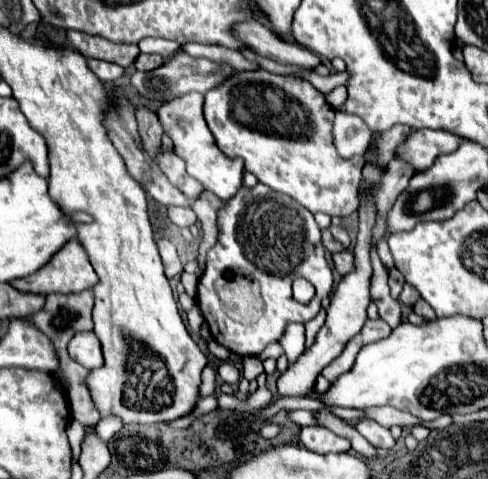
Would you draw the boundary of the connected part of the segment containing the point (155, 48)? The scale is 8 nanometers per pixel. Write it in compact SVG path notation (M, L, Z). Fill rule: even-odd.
M141 39L137 45L139 45L141 53L157 53L163 57L171 57L173 53L177 53L181 49L181 45L177 45L173 41L165 41L165 39Z

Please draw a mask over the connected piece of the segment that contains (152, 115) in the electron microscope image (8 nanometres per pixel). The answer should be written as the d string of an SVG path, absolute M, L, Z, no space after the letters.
M139 105L137 107L137 123L139 123L139 135L143 139L143 147L151 155L151 159L155 159L159 153L161 135L163 135L161 121L155 111L151 111L145 105Z

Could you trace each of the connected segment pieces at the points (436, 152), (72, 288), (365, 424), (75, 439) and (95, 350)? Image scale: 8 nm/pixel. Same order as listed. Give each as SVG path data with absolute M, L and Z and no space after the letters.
M417 129L405 139L403 145L399 145L397 157L405 157L405 161L413 161L413 167L421 171L431 167L439 155L453 153L461 145L461 141L463 137L443 129L439 131Z
M73 237L57 251L51 261L37 273L13 281L11 285L25 293L79 293L99 281L83 245Z
M371 419L361 421L361 423L357 425L357 431L359 431L371 445L375 445L375 447L391 449L391 447L395 445L395 439L393 439L391 431L389 431L387 427L383 427L383 425L379 425L377 421L371 421Z
M71 419L69 425L67 425L67 435L69 435L69 443L71 443L71 449L73 449L73 457L77 459L79 457L79 451L81 451L81 441L83 441L83 435L85 435L85 429L79 421Z
M93 331L77 333L69 341L69 355L71 355L71 359L75 359L77 363L81 363L87 369L97 369L103 365L101 343Z

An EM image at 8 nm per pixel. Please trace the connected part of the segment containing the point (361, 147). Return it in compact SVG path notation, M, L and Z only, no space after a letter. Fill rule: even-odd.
M345 111L335 113L333 135L335 135L335 145L341 157L365 155L369 141L373 137L371 129L365 125L361 117L353 113L345 113Z

